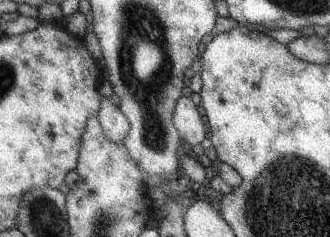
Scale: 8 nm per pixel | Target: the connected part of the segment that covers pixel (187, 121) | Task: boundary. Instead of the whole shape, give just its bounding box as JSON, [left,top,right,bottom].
[174,96,209,147]

